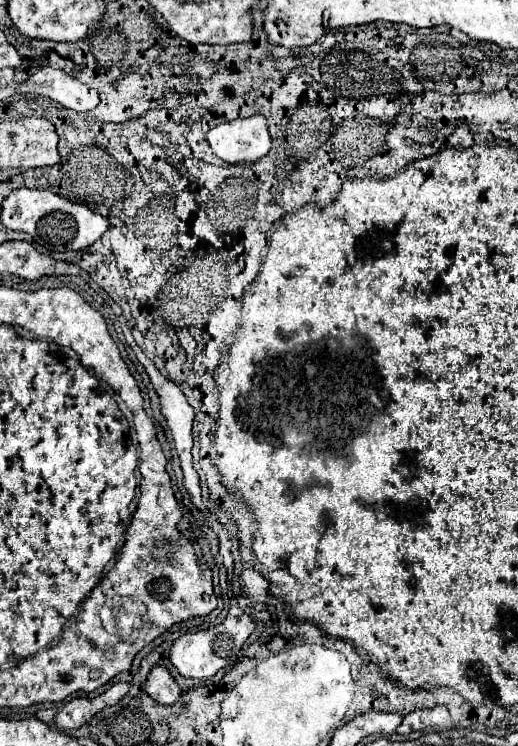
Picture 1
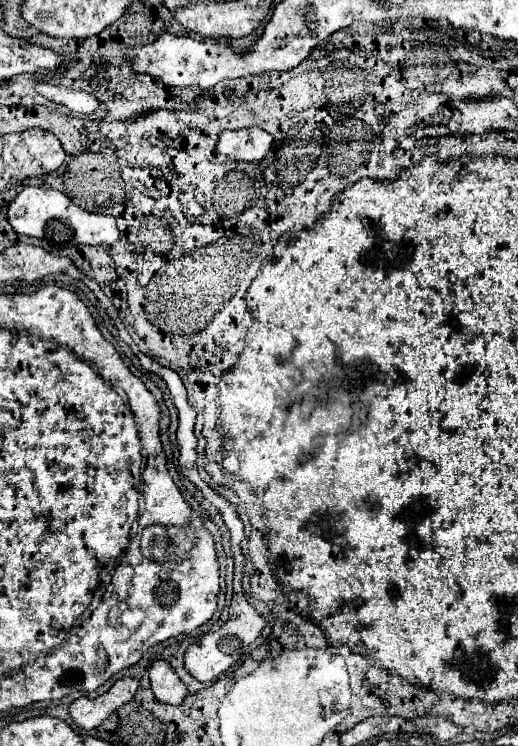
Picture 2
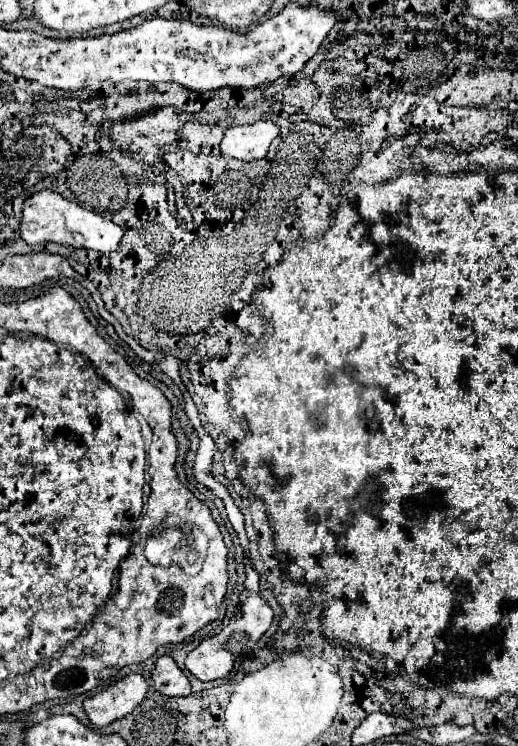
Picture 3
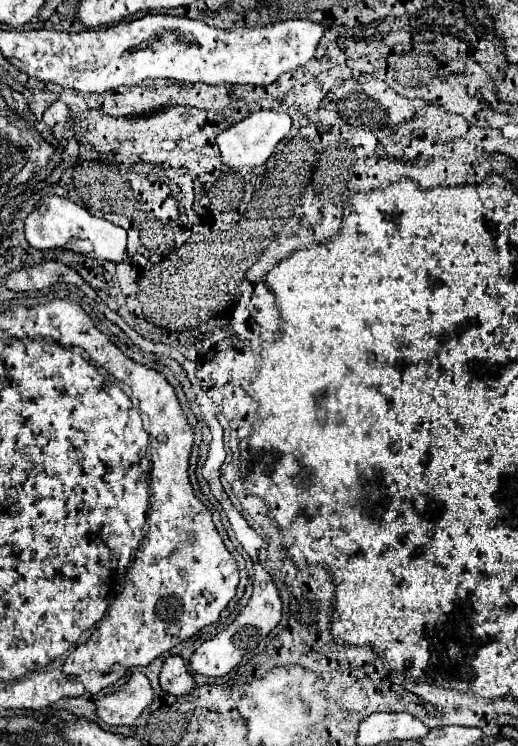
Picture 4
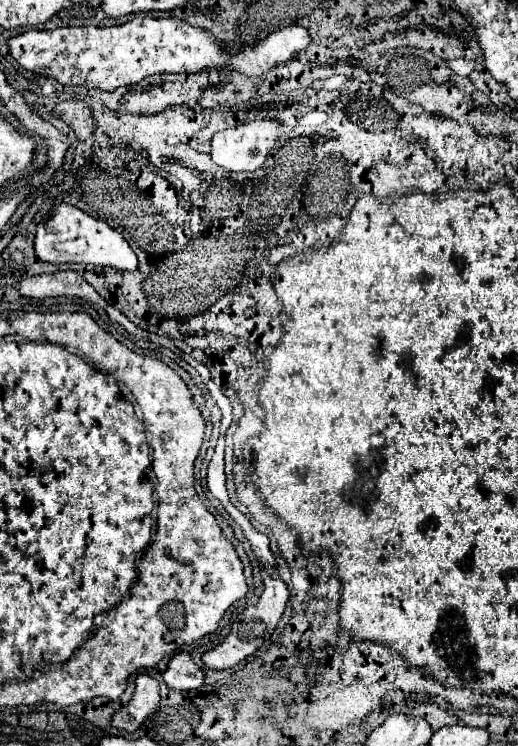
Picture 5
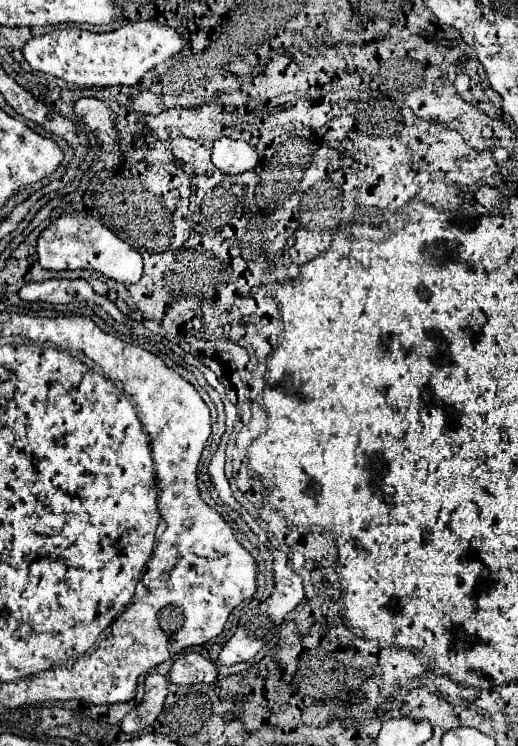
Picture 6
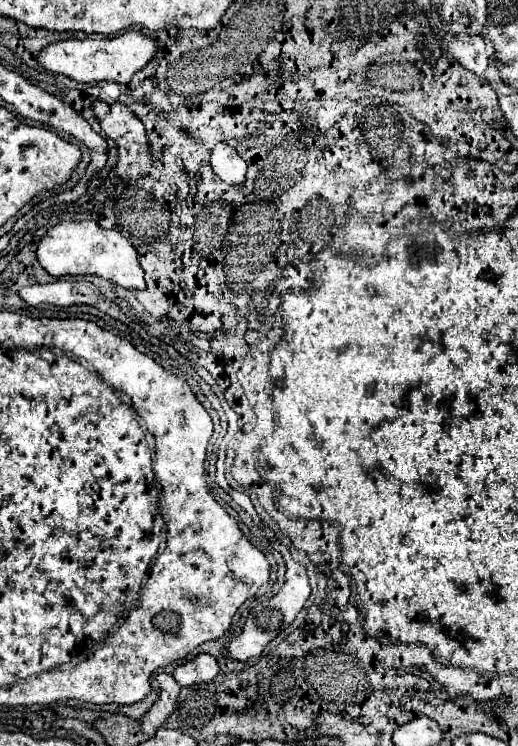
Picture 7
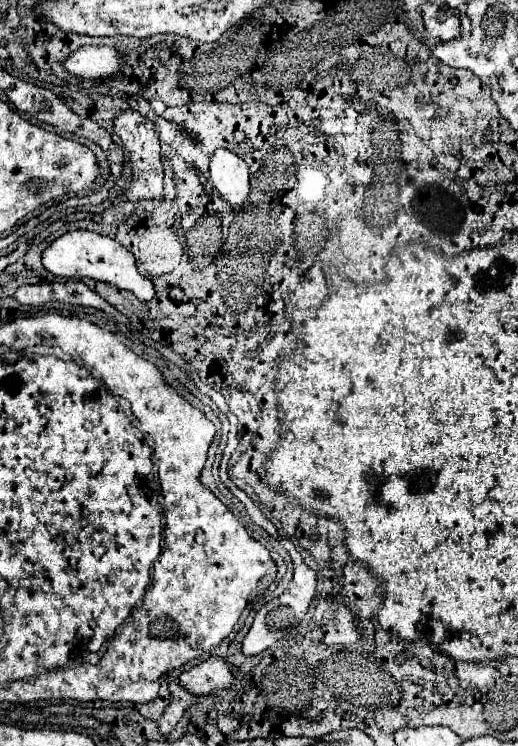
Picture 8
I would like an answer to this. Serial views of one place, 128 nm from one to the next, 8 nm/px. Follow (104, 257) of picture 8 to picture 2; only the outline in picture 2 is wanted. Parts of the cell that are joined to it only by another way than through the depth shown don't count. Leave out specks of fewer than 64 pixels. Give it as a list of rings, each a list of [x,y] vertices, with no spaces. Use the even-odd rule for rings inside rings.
[[[26,186],[8,206],[8,222],[16,234],[34,236],[48,240],[56,246],[80,246],[80,244],[112,244],[118,240],[120,232],[116,228],[114,216],[86,212],[76,206],[66,194],[54,188],[34,188]]]

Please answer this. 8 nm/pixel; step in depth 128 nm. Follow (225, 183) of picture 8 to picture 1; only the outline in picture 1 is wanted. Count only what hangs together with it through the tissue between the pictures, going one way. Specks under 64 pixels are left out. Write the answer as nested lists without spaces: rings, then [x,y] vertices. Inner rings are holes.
[[[264,116],[236,118],[214,126],[208,132],[212,152],[228,164],[256,162],[270,150],[270,132]]]

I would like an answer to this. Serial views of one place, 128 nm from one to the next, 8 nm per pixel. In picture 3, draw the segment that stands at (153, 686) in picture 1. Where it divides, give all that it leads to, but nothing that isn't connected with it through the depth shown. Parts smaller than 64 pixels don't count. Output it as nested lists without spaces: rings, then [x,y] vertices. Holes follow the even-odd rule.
[[[170,656],[158,658],[152,670],[152,684],[164,696],[190,696],[190,682],[186,674]]]

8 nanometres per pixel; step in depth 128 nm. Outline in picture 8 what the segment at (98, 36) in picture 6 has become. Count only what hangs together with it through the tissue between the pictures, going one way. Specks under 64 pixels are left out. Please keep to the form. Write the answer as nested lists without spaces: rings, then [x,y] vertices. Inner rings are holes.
[[[80,46],[62,62],[62,66],[78,78],[108,78],[122,72],[124,54],[118,46]]]

